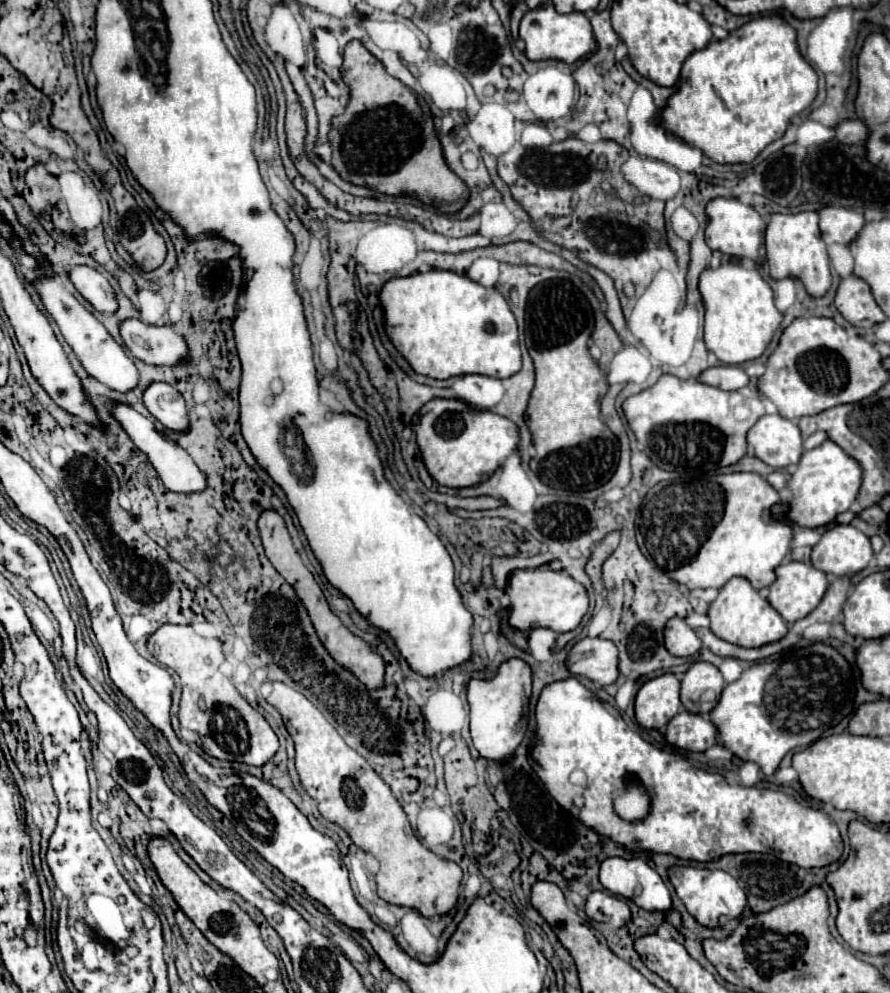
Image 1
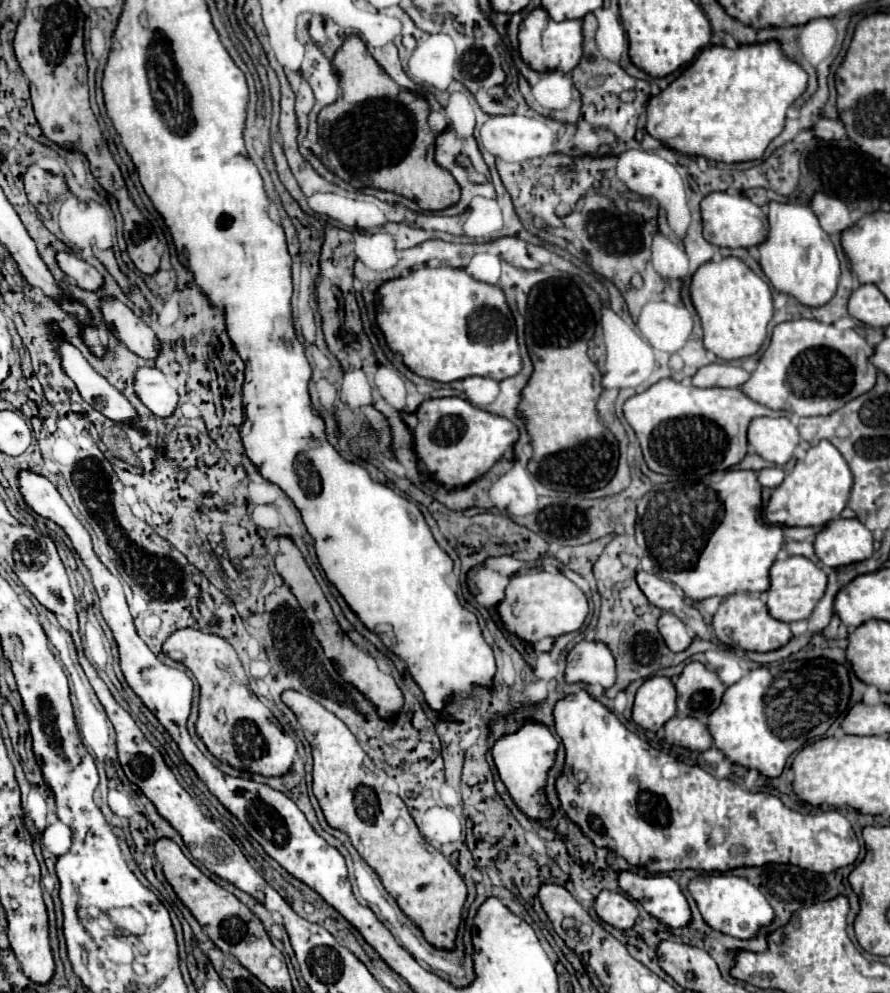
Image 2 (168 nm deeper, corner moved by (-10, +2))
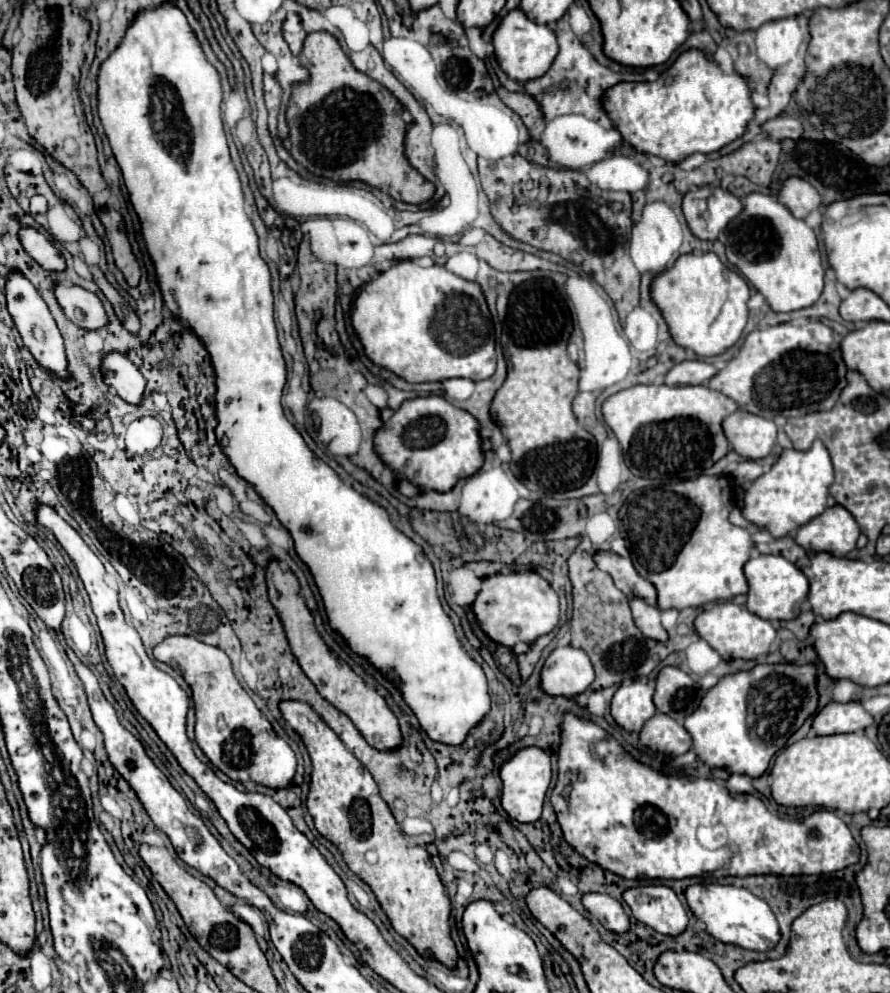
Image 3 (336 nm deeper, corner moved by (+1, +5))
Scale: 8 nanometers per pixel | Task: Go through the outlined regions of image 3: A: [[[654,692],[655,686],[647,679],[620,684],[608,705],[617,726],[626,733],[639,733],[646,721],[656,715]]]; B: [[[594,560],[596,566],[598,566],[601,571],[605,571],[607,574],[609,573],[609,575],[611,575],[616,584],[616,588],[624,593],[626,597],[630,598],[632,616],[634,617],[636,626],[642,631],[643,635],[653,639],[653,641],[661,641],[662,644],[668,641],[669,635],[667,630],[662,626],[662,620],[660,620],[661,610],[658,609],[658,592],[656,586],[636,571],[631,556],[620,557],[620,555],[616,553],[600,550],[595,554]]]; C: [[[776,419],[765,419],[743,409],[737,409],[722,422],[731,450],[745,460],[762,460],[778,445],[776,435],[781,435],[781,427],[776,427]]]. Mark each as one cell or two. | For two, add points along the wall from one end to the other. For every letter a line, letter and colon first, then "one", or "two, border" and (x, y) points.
A: one
B: two, border (630, 598), (641, 598), (657, 608)
C: one

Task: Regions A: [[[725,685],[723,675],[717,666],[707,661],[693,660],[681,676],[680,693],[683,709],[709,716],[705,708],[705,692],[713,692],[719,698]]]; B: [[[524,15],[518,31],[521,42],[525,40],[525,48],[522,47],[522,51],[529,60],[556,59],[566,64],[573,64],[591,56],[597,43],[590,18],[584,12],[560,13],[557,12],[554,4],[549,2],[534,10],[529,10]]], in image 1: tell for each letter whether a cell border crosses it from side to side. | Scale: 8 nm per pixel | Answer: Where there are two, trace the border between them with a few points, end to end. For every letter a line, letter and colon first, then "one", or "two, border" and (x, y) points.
A: one
B: one

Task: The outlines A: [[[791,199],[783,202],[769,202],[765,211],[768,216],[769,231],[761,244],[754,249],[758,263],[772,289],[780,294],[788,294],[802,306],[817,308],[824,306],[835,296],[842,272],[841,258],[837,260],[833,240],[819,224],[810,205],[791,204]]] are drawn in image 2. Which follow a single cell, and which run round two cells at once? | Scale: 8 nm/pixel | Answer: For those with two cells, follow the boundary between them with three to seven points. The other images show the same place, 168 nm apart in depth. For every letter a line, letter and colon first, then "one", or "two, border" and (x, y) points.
A: one

